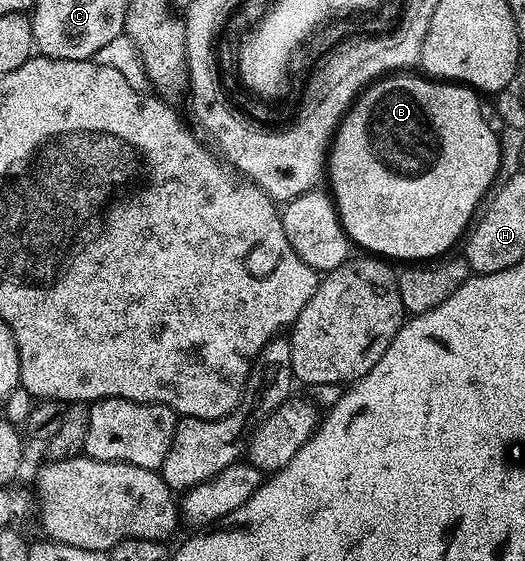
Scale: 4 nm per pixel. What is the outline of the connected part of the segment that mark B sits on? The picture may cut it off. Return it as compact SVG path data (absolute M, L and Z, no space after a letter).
M389 74L369 84L353 100L351 108L344 115L339 128L336 130L336 135L332 138L326 165L326 176L329 181L332 179L330 195L336 205L336 213L340 216L340 225L344 227L344 233L348 235L349 241L353 245L361 244L368 251L365 253L375 254L380 258L393 256L396 260L408 260L404 262L428 262L433 258L443 257L447 253L444 251L454 247L456 239L460 235L461 239L469 231L482 201L489 195L493 185L497 183L500 174L500 138L497 129L495 127L492 129L484 121L484 112L480 109L479 98L481 99L481 97L471 87L459 82L441 82L436 78L412 75L416 74Z

